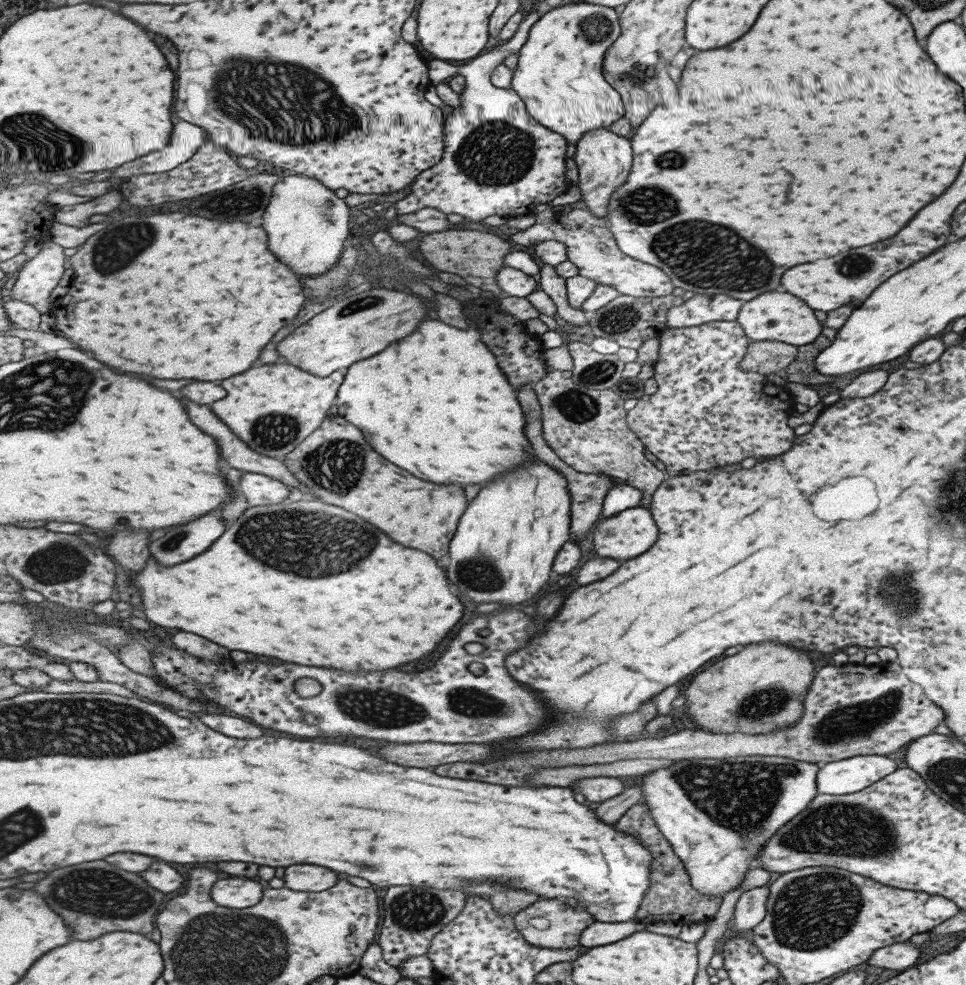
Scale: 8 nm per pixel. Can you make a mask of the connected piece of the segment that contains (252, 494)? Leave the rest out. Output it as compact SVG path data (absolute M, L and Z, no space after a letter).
M247 472L241 480L241 490L252 507L279 504L288 500L289 485L261 473Z

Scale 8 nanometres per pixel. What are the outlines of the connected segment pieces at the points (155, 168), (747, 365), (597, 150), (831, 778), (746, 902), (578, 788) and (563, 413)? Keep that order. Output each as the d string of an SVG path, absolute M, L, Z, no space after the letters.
M181 120L181 122L175 124L173 144L169 144L169 148L153 152L147 158L143 158L141 162L133 160L133 162L117 168L111 176L124 180L129 176L134 177L139 174L154 175L158 172L172 171L192 159L196 152L208 141L208 134L200 125L189 124L189 122Z
M749 340L746 353L739 361L738 367L763 376L771 372L781 374L783 369L793 362L796 350L796 346L775 340L763 340L763 342Z
M611 129L590 131L576 145L573 157L580 170L578 187L582 190L582 200L595 216L607 220L609 203L616 190L629 180L634 165L634 148L630 136L619 136Z
M859 755L824 763L817 769L816 792L821 795L848 795L891 774L897 766L885 755Z
M763 885L741 893L733 909L732 929L726 935L741 935L761 922L766 915L768 892L768 887Z
M606 776L581 778L575 784L571 784L571 788L575 792L585 794L585 798L589 798L593 802L603 803L624 793L626 789L619 777Z
M552 370L543 380L534 384L538 399L543 406L543 432L549 446L567 462L569 466L585 474L606 475L617 479L619 483L635 487L643 491L643 507L651 508L653 495L660 487L663 474L647 460L645 449L647 445L633 432L628 424L628 411L625 410L625 398L619 396L611 389L593 390L582 384L577 384L573 379L571 370Z

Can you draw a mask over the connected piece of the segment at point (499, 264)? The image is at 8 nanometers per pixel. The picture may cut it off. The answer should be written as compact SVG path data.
M457 229L449 232L426 233L421 250L431 265L442 272L453 272L481 290L489 290L496 298L504 299L507 294L497 280L498 273L505 266L505 257L513 250L511 242L504 236L495 236L486 231Z

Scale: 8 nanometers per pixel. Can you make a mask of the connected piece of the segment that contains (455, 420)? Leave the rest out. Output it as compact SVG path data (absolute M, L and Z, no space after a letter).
M425 320L413 336L399 340L385 352L353 364L347 370L335 402L338 414L357 424L369 436L369 444L387 460L437 484L481 484L515 470L533 458L525 436L525 414L495 354L481 342L477 330L459 330L439 320Z

